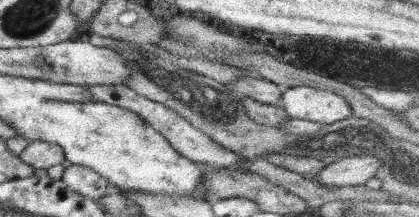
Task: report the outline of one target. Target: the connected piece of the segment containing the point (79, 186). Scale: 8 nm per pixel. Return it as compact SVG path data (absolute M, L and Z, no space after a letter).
M70 165L64 170L62 180L82 196L98 201L108 193L110 184L97 171L80 165Z

